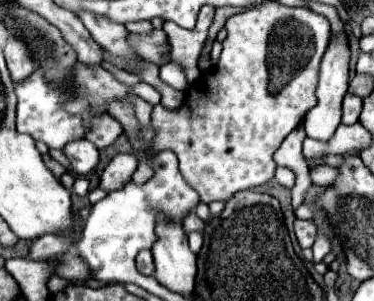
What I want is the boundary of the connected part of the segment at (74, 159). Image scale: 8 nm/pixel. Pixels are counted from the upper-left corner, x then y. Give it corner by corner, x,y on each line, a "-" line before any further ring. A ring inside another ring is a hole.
86,139
72,141
62,151
68,157
72,171
78,173
78,175
90,173
96,167
96,163
98,163
98,149
90,141
86,141

